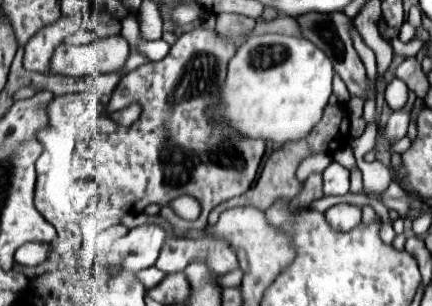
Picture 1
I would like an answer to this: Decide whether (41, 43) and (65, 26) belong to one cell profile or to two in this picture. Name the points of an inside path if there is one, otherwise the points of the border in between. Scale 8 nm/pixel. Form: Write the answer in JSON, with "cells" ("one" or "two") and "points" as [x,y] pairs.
{"cells":"one","points":[[39,45],[44,49]]}

